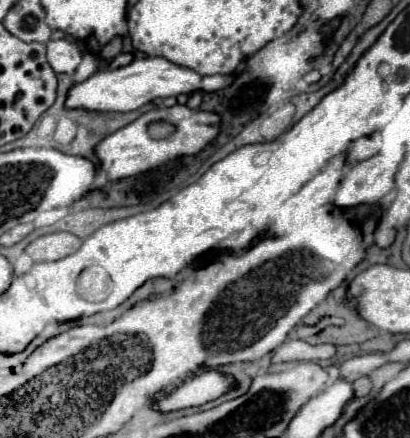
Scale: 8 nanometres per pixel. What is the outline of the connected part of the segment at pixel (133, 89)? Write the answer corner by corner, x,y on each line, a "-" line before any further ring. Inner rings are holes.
137,57
125,67
119,69
107,69
93,73
87,81
73,83
73,87
67,91
65,107
67,109
85,109
85,111
115,111
115,113
125,113
139,109
141,105
161,97
177,97
179,93
193,93
193,91
217,91
227,85
231,85
233,77
231,75
211,75
203,77
191,69
179,67
163,57

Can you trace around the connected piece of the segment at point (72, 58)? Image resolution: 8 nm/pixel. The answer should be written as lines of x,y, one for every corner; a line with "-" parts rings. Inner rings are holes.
71,39
47,41
47,61
55,73
71,75
81,61
81,51

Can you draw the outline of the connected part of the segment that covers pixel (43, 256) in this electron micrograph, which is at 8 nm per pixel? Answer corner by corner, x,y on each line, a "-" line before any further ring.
51,233
51,235
43,235
39,239
35,239
25,251
27,255
31,255
33,261
57,261
63,259
71,253
75,253
75,249
79,249
81,239
75,237
73,233

